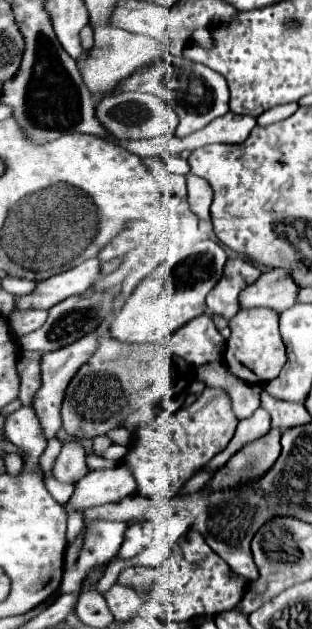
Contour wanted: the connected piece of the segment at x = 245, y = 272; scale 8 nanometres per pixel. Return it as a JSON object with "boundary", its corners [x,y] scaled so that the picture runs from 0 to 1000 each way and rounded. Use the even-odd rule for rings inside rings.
{"boundary":[[[731,412],[712,444],[667,466],[660,482],[686,501],[744,507],[763,494],[763,469],[788,453],[808,453],[833,440],[833,428],[788,412]]]}

